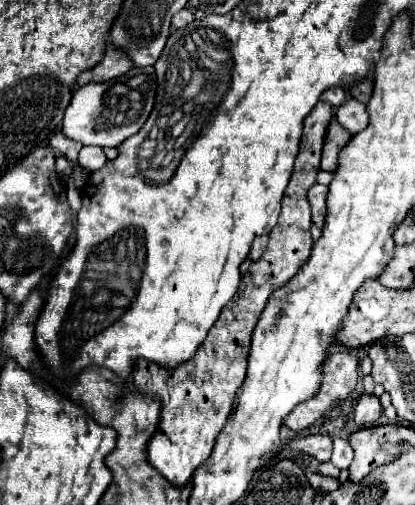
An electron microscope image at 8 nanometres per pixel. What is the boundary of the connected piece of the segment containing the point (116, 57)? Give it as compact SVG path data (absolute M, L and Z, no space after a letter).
M112 45L106 47L106 53L104 53L104 61L100 61L96 67L84 71L76 85L78 87L84 87L88 83L104 83L104 81L110 81L110 79L116 79L120 75L124 75L128 69L132 67L132 61L120 51L120 49L114 49Z

